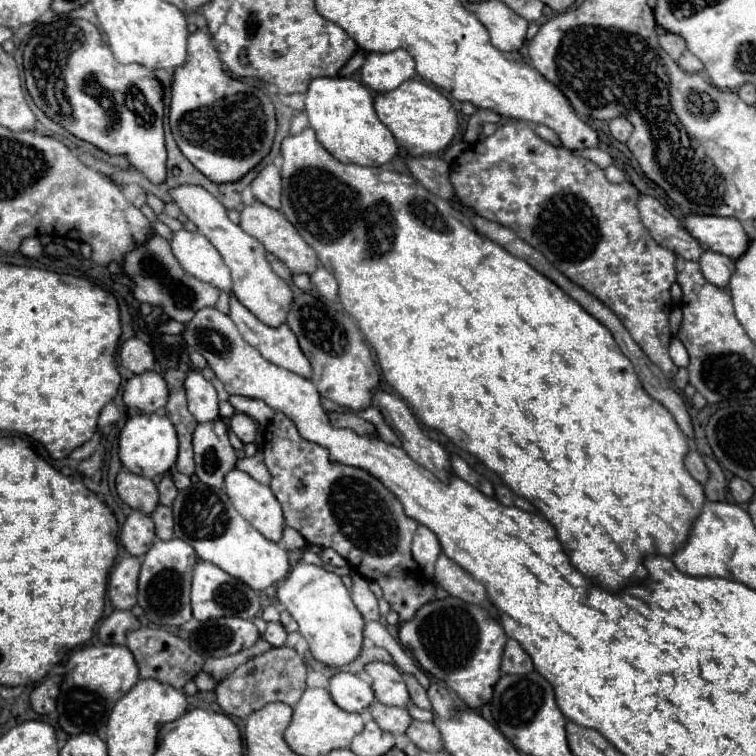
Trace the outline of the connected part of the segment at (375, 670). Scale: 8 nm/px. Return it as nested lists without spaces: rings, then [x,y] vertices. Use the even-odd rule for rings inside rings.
[[[373,662],[365,666],[365,672],[373,678],[373,690],[379,702],[399,708],[411,706],[411,696],[407,694],[403,674],[395,666],[385,662]]]

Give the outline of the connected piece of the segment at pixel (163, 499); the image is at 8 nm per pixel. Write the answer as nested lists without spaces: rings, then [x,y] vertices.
[[[163,476],[163,480],[159,482],[159,502],[165,506],[171,506],[175,496],[177,496],[177,488],[175,488],[173,480],[169,476]]]

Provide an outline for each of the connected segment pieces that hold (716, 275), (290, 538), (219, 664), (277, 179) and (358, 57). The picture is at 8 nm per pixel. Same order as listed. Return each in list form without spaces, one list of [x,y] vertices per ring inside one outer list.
[[[703,252],[703,258],[699,258],[699,266],[703,276],[715,284],[715,286],[727,286],[731,272],[735,270],[735,262],[719,252]]]
[[[285,528],[283,530],[283,538],[281,538],[281,546],[283,546],[283,550],[293,552],[293,550],[305,550],[307,542],[305,542],[305,538],[297,530]]]
[[[259,638],[253,648],[241,650],[239,654],[225,656],[225,658],[207,658],[207,660],[205,660],[205,666],[203,666],[203,672],[207,672],[215,682],[221,682],[221,680],[227,678],[229,674],[233,674],[233,670],[239,668],[243,662],[247,662],[247,660],[251,660],[251,658],[255,658],[255,656],[271,650],[271,648],[273,648],[273,646],[271,646],[267,640]]]
[[[271,164],[259,172],[259,176],[251,184],[251,192],[255,200],[281,210],[281,174],[279,170]]]
[[[357,52],[343,68],[341,68],[341,76],[351,76],[353,72],[357,72],[361,66],[363,66],[363,62],[365,62],[365,58],[363,58],[363,54],[361,52]]]

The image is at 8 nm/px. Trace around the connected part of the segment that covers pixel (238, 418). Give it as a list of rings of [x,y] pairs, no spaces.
[[[233,414],[233,418],[229,420],[229,426],[231,430],[237,434],[237,438],[247,444],[247,442],[253,442],[255,440],[255,432],[257,432],[257,426],[255,426],[255,420],[247,414]]]

